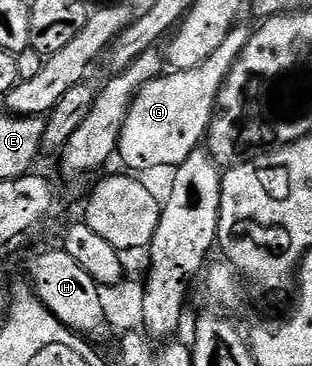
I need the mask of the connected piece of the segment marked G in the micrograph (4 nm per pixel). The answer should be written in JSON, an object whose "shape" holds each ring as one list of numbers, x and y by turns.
{"shape":[[235,26,227,38,223,38,215,54,211,54,203,66,182,72,170,71,158,80,145,84,133,97,133,105,123,122,117,143,119,160,121,156,130,173,145,174,141,172,153,172,156,168,175,170,192,152,202,147,217,107,220,88,251,35,249,28,241,27]]}

